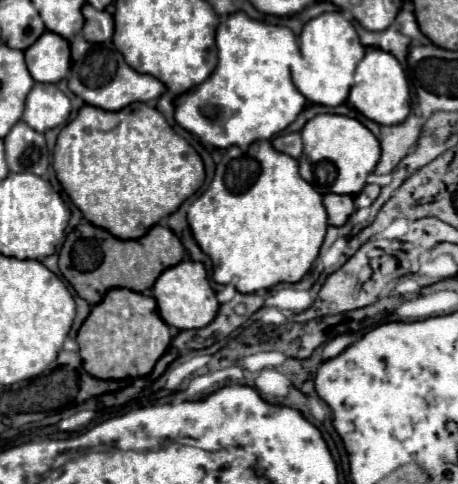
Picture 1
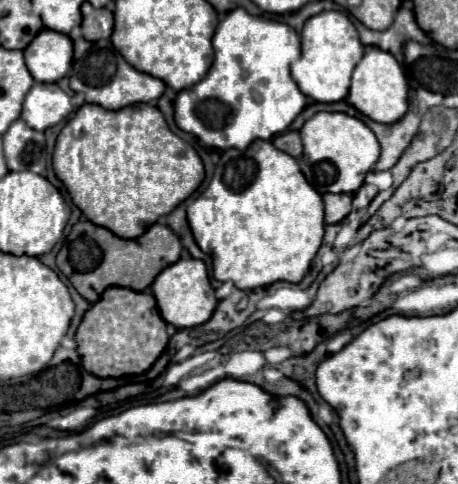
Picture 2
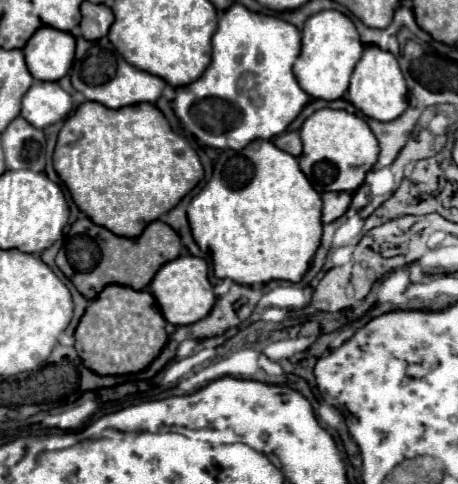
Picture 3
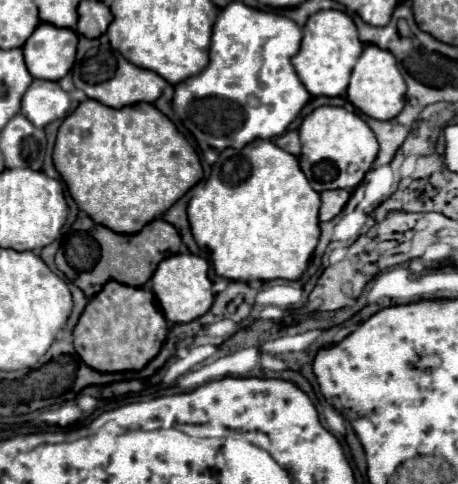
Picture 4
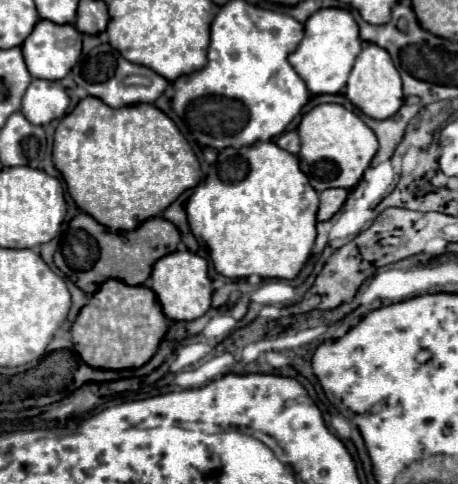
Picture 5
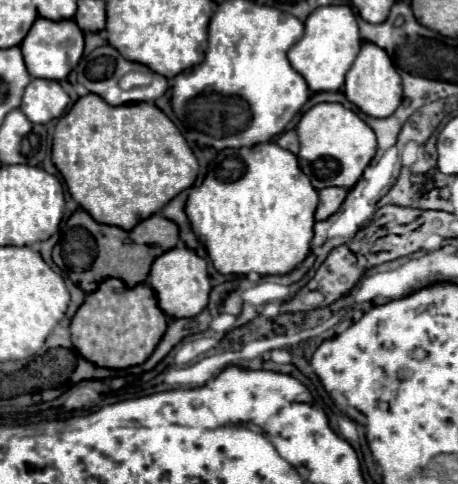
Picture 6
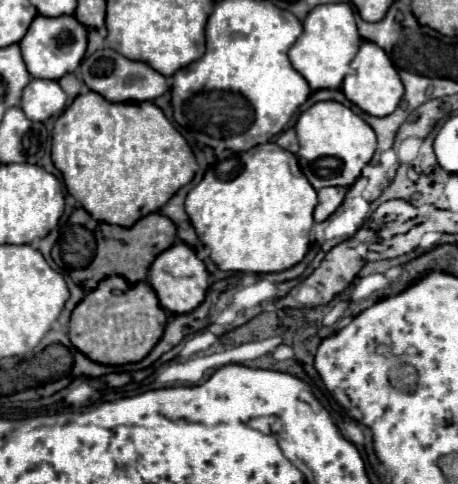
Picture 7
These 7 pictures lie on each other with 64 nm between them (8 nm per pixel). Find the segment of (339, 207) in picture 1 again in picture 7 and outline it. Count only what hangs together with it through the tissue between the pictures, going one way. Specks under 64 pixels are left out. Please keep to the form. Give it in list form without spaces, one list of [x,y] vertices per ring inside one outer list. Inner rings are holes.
[[[340,186],[318,190],[318,206],[314,210],[314,220],[324,222],[342,204],[344,196],[346,196],[346,190]]]

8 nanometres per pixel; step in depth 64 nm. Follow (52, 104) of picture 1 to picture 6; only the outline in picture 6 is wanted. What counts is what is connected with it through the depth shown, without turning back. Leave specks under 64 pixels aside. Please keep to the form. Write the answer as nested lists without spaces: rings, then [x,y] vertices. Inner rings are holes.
[[[34,78],[24,92],[20,110],[28,116],[28,120],[36,124],[46,124],[52,118],[60,118],[66,112],[70,98],[62,90],[56,80],[40,80]]]

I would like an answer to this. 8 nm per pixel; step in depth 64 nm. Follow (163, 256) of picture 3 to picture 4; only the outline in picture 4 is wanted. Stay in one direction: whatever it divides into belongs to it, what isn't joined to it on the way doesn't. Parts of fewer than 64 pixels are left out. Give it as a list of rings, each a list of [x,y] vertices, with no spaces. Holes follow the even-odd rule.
[[[80,214],[78,218],[76,218],[76,222],[72,224],[72,228],[74,230],[84,230],[84,232],[88,232],[90,236],[94,236],[96,238],[96,242],[100,244],[100,248],[102,248],[102,254],[100,254],[100,262],[92,268],[92,270],[88,270],[88,272],[80,272],[76,278],[74,278],[74,284],[88,296],[88,298],[92,298],[94,294],[98,294],[100,290],[102,290],[102,286],[108,282],[108,280],[118,280],[118,282],[122,282],[122,284],[128,284],[128,286],[144,286],[148,280],[150,280],[150,276],[154,274],[154,270],[156,270],[156,266],[158,266],[158,262],[160,260],[164,260],[164,258],[168,258],[168,256],[172,256],[172,254],[176,254],[178,250],[180,250],[180,244],[182,244],[182,240],[180,240],[180,234],[178,234],[178,230],[172,226],[172,224],[168,224],[166,220],[152,220],[150,224],[146,224],[138,234],[132,234],[132,236],[124,236],[124,234],[116,234],[116,232],[112,232],[110,228],[104,228],[104,226],[100,226],[100,224],[96,224],[90,216],[86,216],[86,214]]]

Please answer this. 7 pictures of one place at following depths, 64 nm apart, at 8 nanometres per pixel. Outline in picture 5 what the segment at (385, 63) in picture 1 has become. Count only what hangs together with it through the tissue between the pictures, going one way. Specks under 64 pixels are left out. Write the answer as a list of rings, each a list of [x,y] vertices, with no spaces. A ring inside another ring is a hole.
[[[368,42],[362,46],[362,52],[358,54],[356,64],[348,76],[346,98],[370,118],[384,120],[398,112],[398,108],[404,102],[402,80],[400,80],[400,74],[396,70],[392,58],[388,56],[388,52],[384,52],[384,48],[380,48],[376,44],[368,44]]]

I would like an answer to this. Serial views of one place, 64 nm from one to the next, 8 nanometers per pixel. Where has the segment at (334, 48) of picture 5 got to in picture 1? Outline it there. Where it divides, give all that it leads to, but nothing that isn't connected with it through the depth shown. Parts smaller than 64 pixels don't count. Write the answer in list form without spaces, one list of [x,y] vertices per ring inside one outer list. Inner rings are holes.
[[[324,12],[312,18],[300,34],[300,54],[304,64],[292,68],[292,80],[306,100],[324,106],[342,104],[354,84],[354,70],[364,58],[364,46],[360,44],[352,22],[340,12]]]

